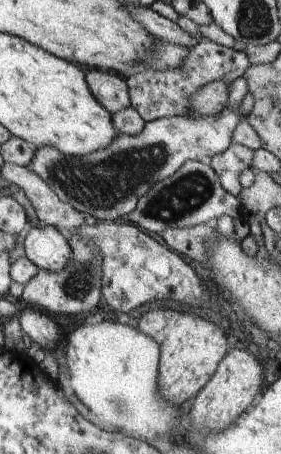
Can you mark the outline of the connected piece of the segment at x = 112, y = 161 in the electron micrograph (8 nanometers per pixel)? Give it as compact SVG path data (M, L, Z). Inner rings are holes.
M228 105L219 115L206 118L188 116L159 118L152 122L146 122L139 135L118 133L109 147L90 153L88 156L65 157L55 148L49 146L38 148L35 151L32 164L28 168L34 171L63 203L70 205L74 210L83 215L90 215L100 222L117 220L122 215L128 216L136 208L140 197L147 195L152 185L171 177L186 161L210 160L227 151L231 145L233 132L241 118L246 119L241 115L239 109L233 111Z

